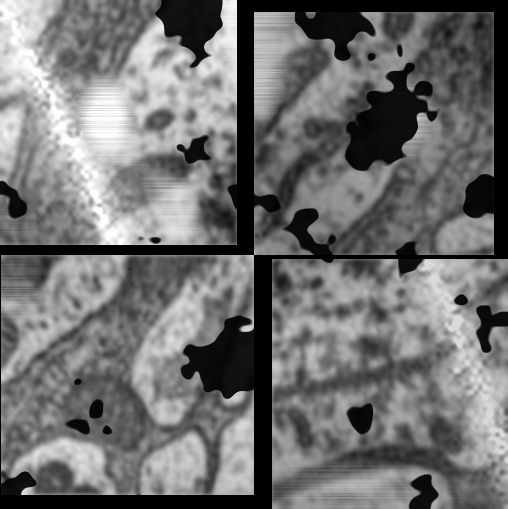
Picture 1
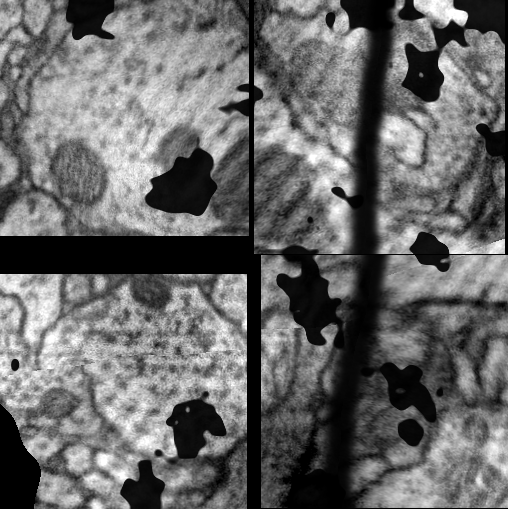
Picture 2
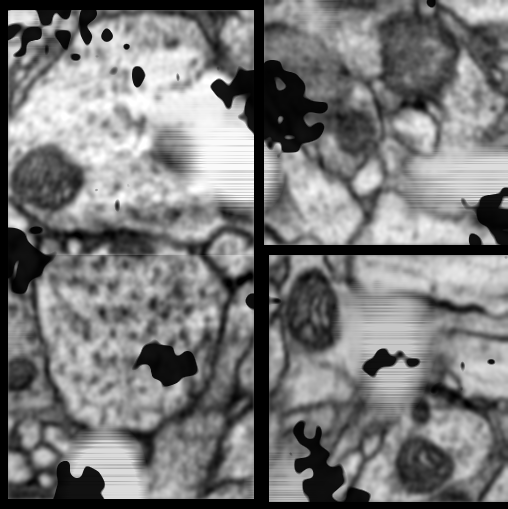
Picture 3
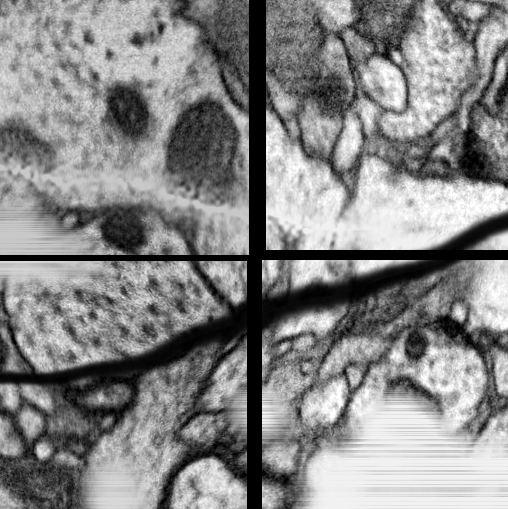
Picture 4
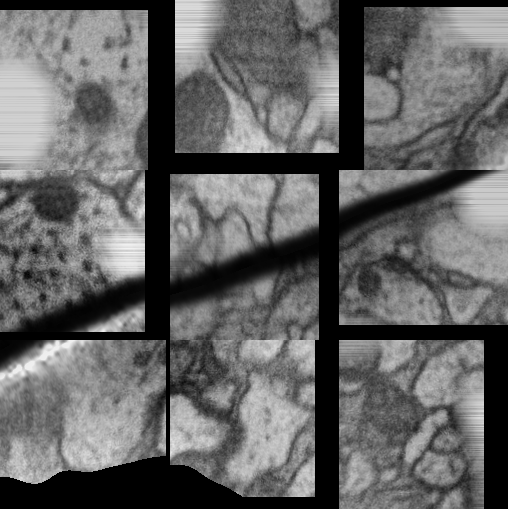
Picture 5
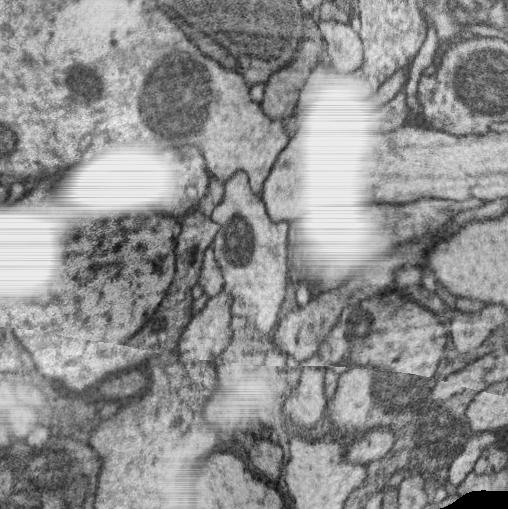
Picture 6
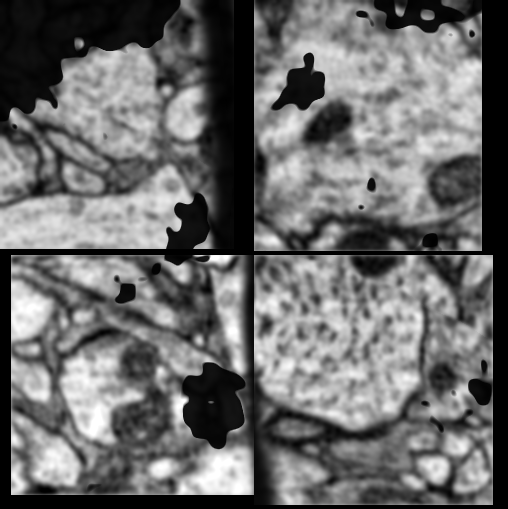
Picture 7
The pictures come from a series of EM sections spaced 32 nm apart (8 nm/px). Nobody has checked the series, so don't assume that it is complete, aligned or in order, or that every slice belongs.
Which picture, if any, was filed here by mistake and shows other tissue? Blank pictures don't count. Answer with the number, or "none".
1

